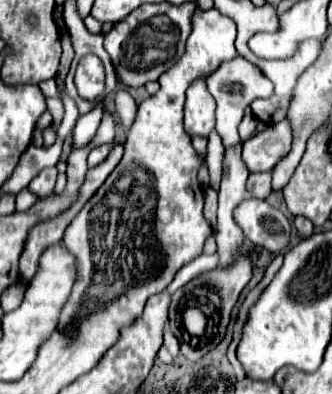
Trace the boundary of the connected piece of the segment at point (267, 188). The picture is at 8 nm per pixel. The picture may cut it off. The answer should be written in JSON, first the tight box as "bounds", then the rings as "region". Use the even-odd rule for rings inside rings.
{"bounds":[249,172,271,198],"region":[[[271,172],[251,174],[249,176],[249,190],[253,190],[255,198],[267,198],[271,194]]]}

